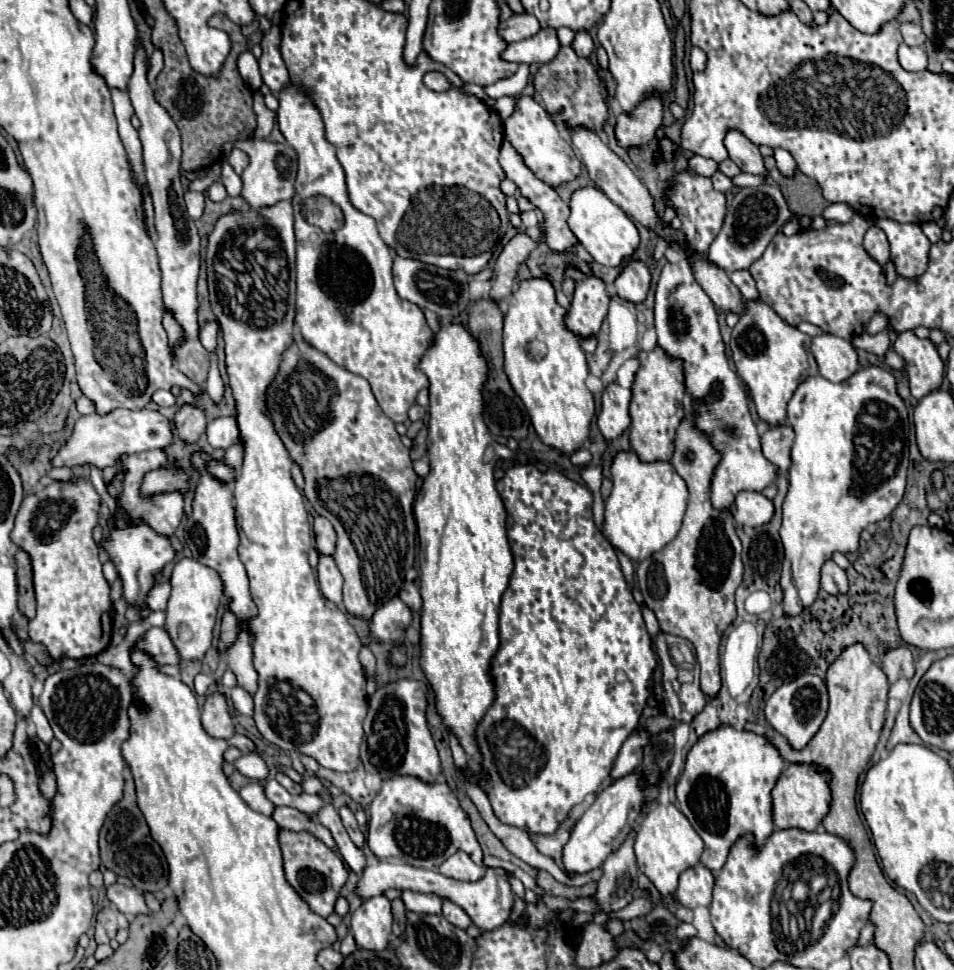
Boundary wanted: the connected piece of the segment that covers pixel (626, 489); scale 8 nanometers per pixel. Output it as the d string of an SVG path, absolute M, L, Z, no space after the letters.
M620 450L610 464L610 474L612 474L612 494L606 500L606 512L604 512L604 536L608 542L622 550L630 560L640 562L648 558L648 554L662 550L680 530L680 522L686 510L686 500L688 500L688 488L686 482L676 474L674 466L670 462L642 462L634 450Z

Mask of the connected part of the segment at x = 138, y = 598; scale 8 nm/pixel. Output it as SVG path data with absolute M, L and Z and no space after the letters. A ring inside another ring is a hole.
M116 506L116 512L110 514L108 518L108 528L110 528L110 536L104 538L100 542L100 548L106 550L106 554L110 556L116 572L118 572L118 580L122 582L122 596L124 600L130 604L130 606L136 606L138 608L138 614L140 614L140 620L148 618L150 616L150 608L146 604L146 598L154 586L154 580L156 580L156 574L170 562L174 560L176 552L168 540L168 536L162 536L158 534L154 528L150 528L148 524L140 522L136 524L134 518L122 508L122 506ZM116 520L124 520L124 528L118 528Z

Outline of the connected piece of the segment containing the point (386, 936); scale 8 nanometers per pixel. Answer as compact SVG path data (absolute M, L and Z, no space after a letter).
M386 896L364 900L350 922L356 944L366 950L384 950L392 934L392 904Z

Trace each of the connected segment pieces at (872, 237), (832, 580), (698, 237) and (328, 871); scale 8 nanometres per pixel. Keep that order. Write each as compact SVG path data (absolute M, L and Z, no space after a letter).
M870 226L864 234L864 248L882 266L882 272L886 272L886 262L890 260L890 246L884 230L880 230L878 226Z
M828 560L822 566L822 582L820 582L820 588L824 592L828 592L830 596L840 596L840 594L846 594L848 592L846 572L842 568L838 568L834 564L834 560Z
M684 172L684 174L676 176L674 188L668 186L666 204L672 206L678 214L678 218L682 220L682 230L684 230L688 242L692 244L692 250L698 254L704 254L708 250L708 246L712 244L712 240L716 238L716 234L720 232L720 226L724 222L726 196L712 188L710 178L704 178L704 176L692 174L692 172Z
M280 830L278 838L280 838L282 854L284 854L284 872L286 872L288 884L302 896L302 900L310 906L314 914L322 918L330 916L334 912L336 898L340 896L340 888L348 880L348 868L344 860L310 832Z

